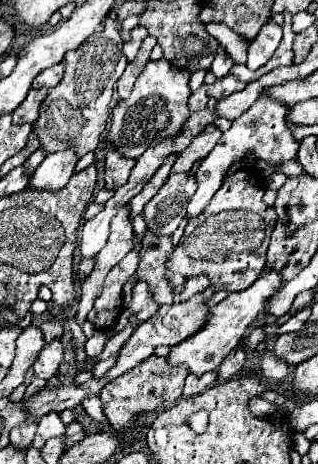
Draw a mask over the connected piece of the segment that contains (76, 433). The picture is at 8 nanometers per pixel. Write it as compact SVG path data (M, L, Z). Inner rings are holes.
M73 421L71 425L67 425L67 431L65 431L65 443L67 443L67 441L69 441L69 443L75 443L75 441L83 439L83 435L85 435L85 431L83 431L81 423Z

